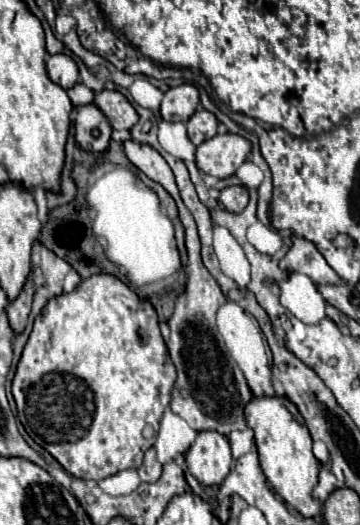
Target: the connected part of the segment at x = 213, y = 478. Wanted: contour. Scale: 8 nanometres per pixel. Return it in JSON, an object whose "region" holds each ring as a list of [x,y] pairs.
{"region":[[[214,431],[198,433],[194,445],[186,453],[186,465],[200,483],[220,485],[232,465],[228,437]]]}

